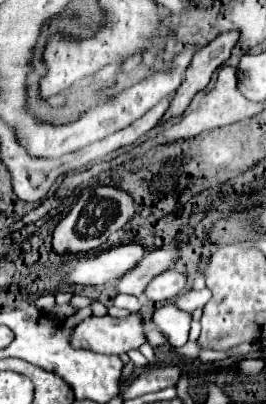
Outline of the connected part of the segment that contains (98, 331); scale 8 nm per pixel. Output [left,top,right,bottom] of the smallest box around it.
[69,313,145,355]

